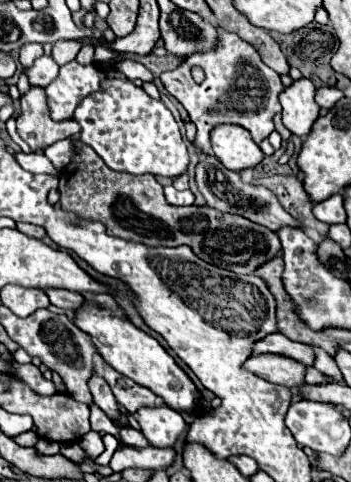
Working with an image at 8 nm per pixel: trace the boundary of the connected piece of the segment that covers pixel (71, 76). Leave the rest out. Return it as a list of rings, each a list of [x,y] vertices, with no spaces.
[[[71,61],[63,65],[59,69],[59,75],[45,87],[49,117],[53,121],[73,119],[75,107],[81,103],[81,99],[101,91],[101,83],[105,81],[105,77],[127,79],[121,71],[103,69],[103,67],[97,67],[95,63],[79,65],[77,61]]]

